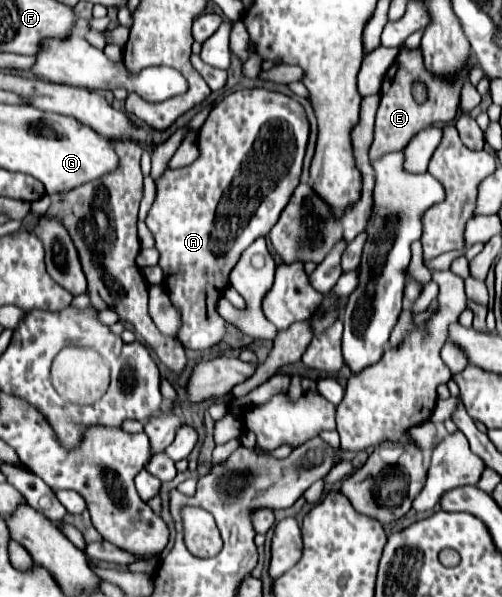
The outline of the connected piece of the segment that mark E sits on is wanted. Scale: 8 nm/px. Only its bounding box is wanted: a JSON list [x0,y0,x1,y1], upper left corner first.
[370,44,474,158]

